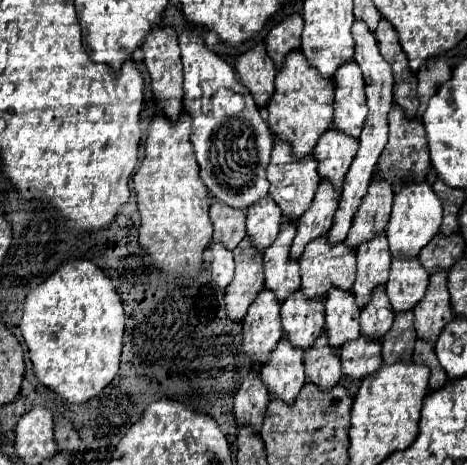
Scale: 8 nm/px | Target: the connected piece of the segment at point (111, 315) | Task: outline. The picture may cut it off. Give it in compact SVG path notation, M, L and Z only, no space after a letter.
M91 261L65 263L47 277L43 283L33 287L25 299L21 333L29 347L29 359L37 381L57 393L67 403L87 403L97 399L97 395L113 381L119 371L119 357L123 349L123 327L125 313L117 291L113 289L109 277L95 267Z

